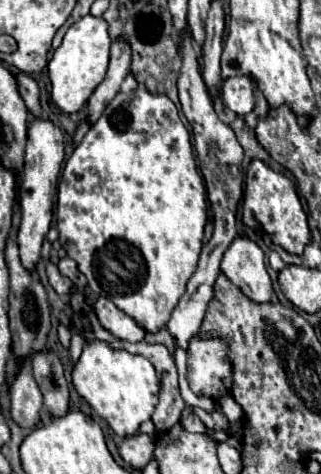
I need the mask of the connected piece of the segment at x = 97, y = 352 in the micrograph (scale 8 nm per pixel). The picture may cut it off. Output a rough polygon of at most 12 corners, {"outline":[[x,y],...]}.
{"outline":[[85,343],[71,381],[119,437],[153,415],[141,355]]}

